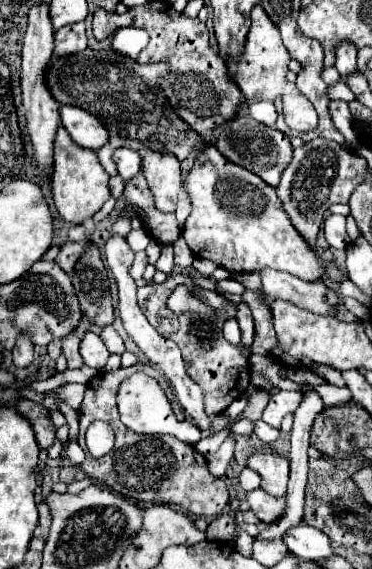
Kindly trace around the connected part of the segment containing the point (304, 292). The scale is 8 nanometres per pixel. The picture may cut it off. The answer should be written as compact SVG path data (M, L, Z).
M271 268L259 270L259 276L261 276L263 292L269 298L293 302L299 308L305 308L323 316L337 314L335 306L329 306L323 302L323 296L329 290L323 282L305 282L297 276L291 276L287 272L275 272Z

